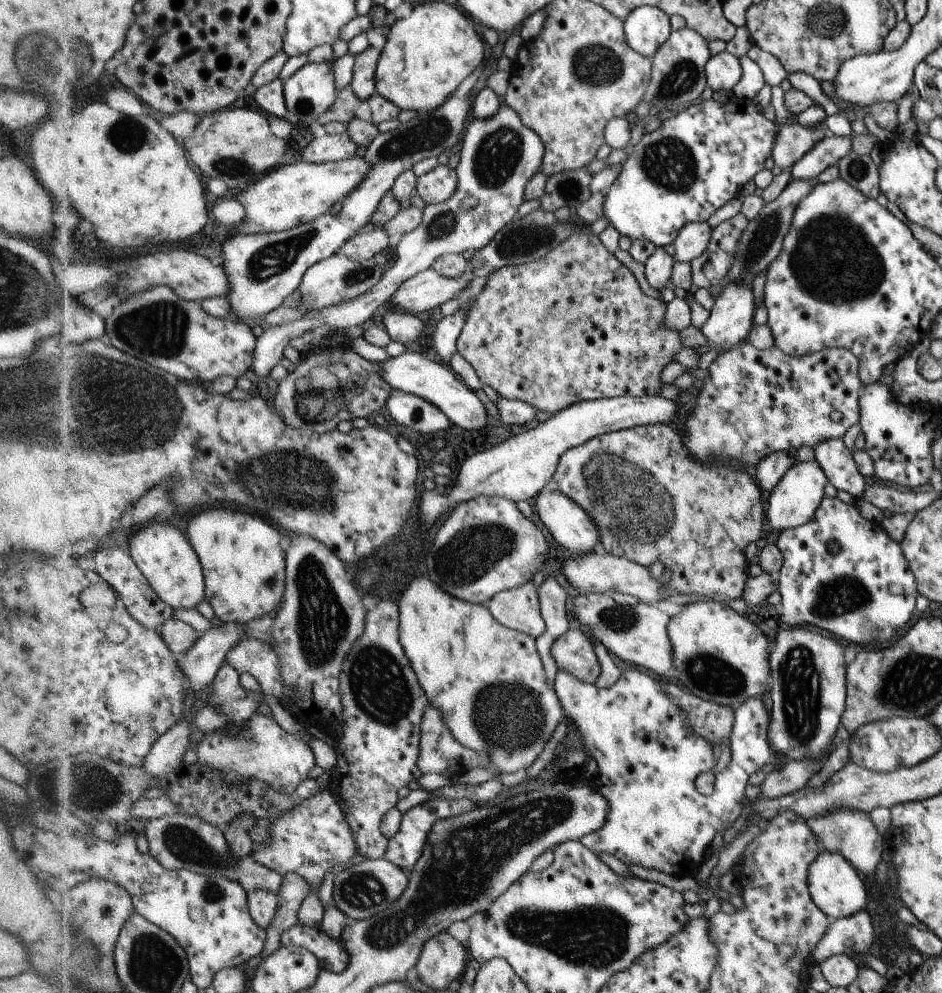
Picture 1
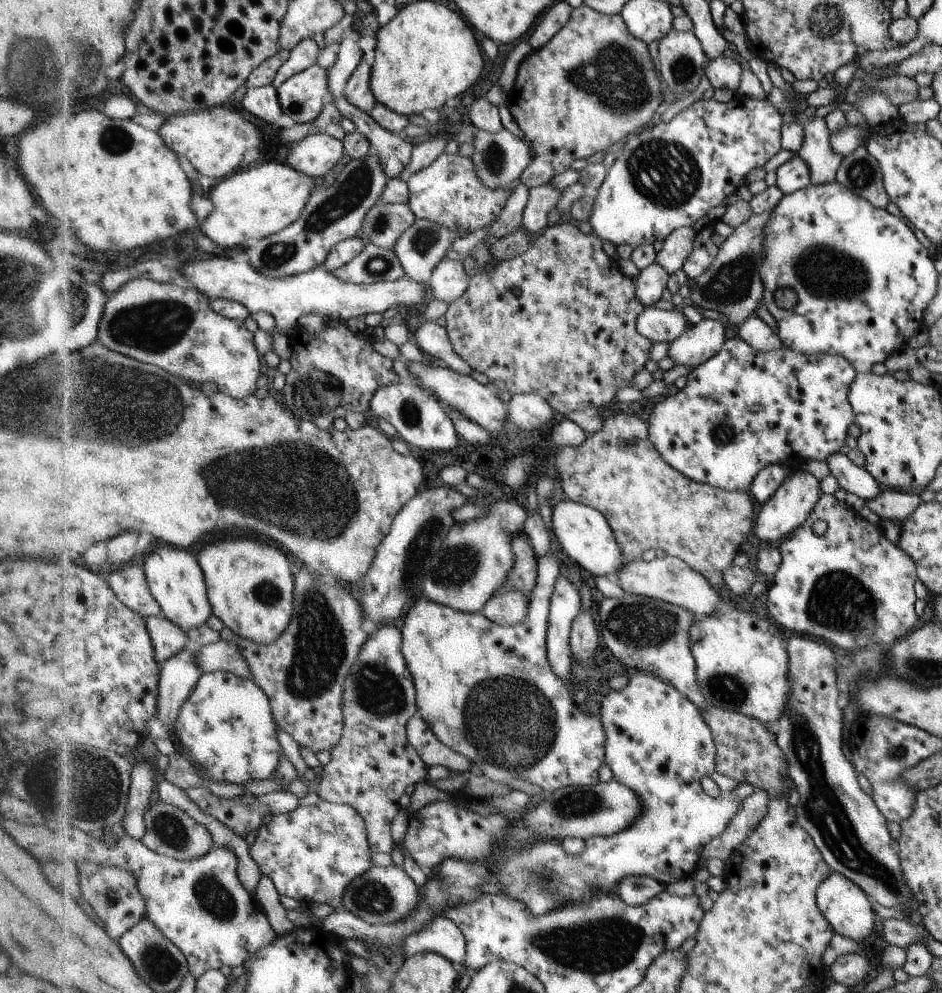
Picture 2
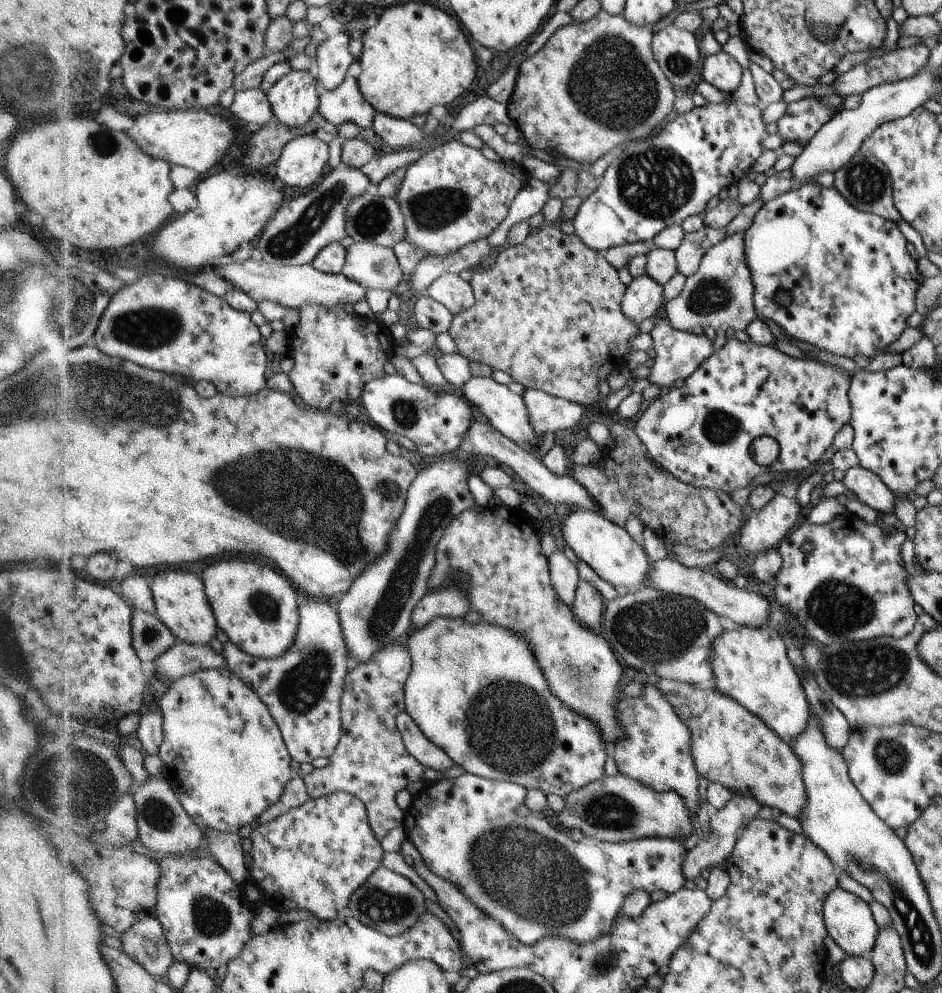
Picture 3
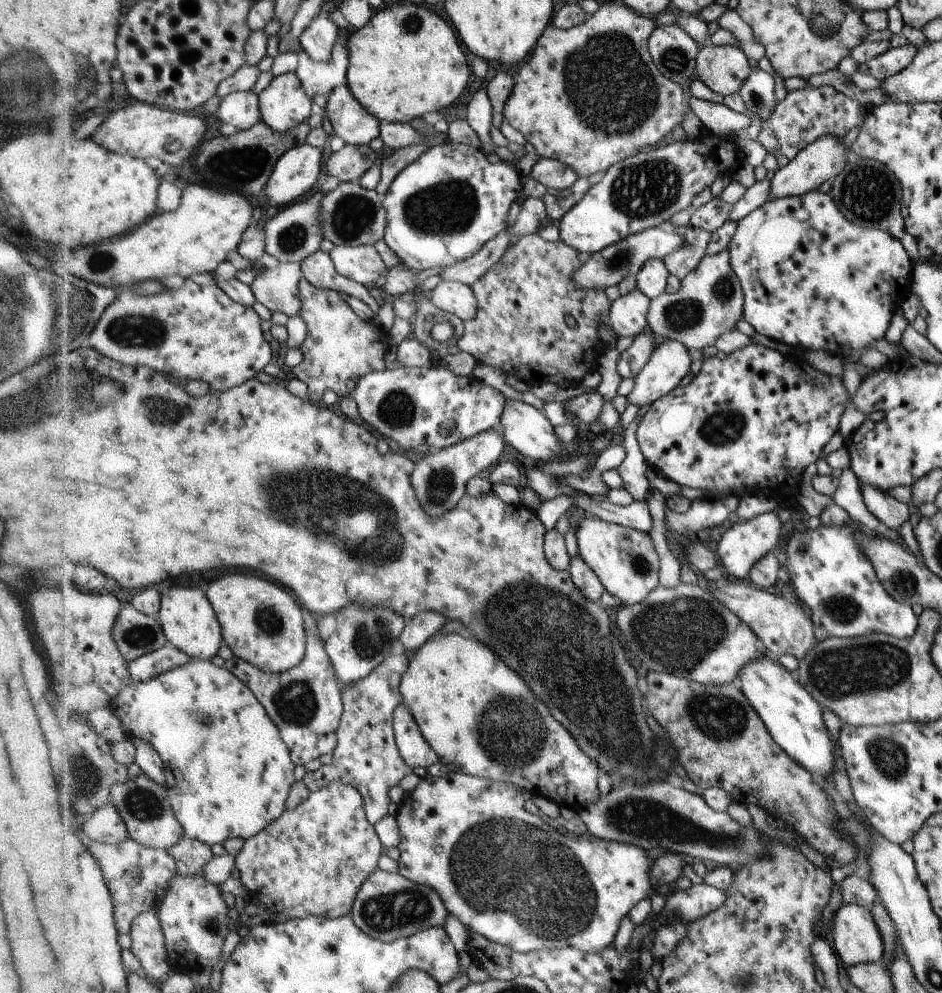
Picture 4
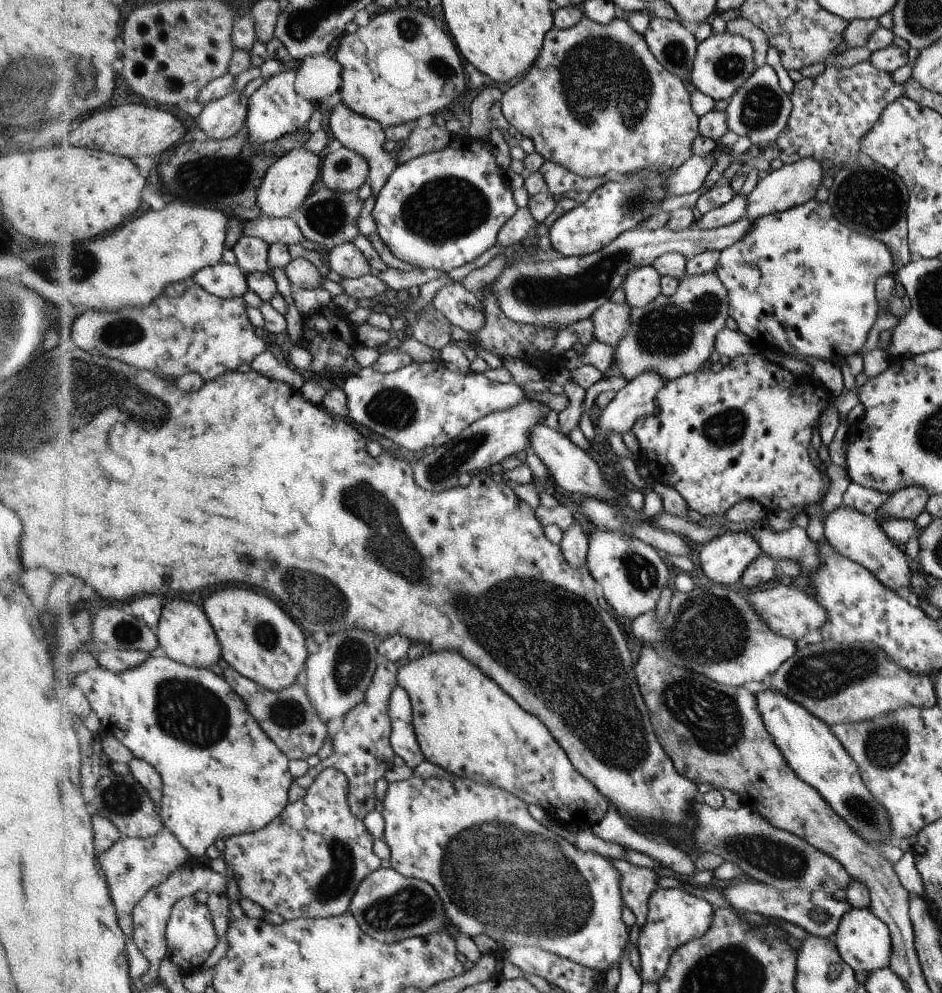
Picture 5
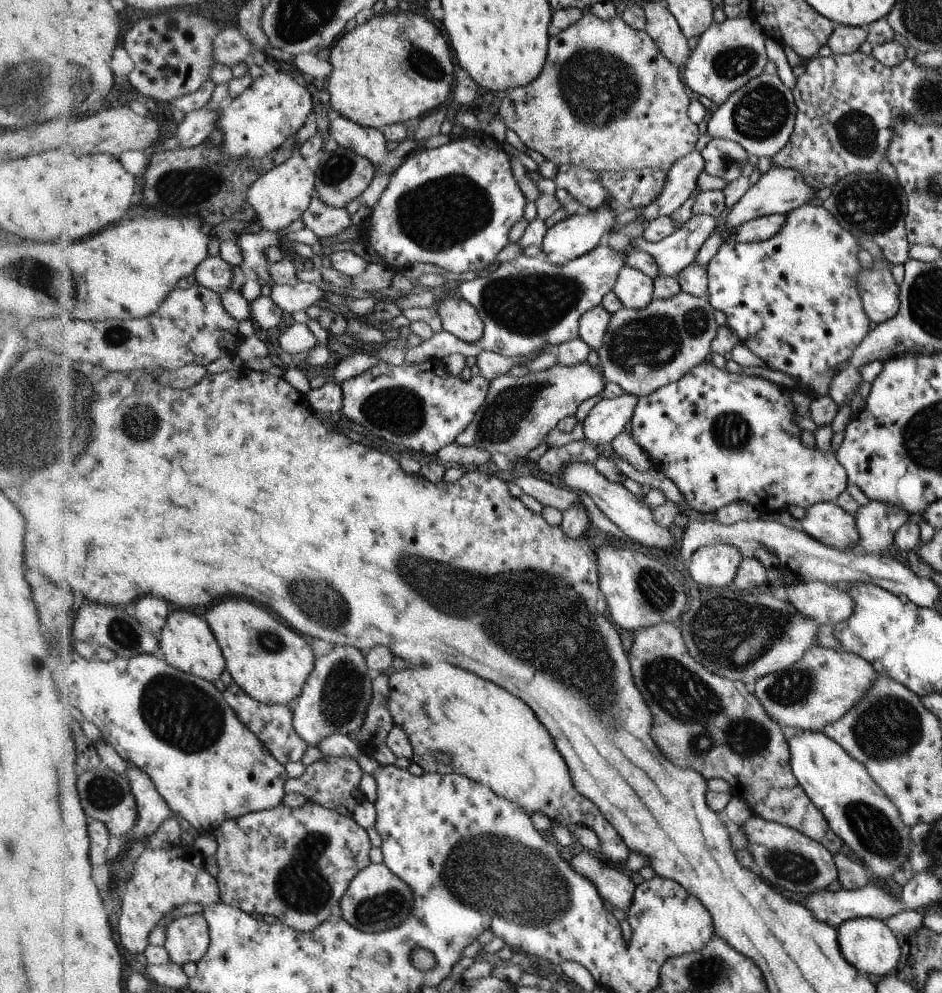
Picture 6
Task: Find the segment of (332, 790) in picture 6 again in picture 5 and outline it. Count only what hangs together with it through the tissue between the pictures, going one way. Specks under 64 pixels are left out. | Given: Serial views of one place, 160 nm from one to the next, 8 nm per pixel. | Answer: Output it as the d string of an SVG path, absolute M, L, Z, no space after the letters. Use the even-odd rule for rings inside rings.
M379 656L374 680L371 681L364 700L339 721L336 732L333 733L331 755L320 760L317 766L310 767L303 777L296 780L304 788L310 789L315 778L323 770L339 770L349 780L349 806L351 806L352 812L361 819L365 819L366 815L374 810L374 804L376 804L374 784L376 784L376 780L384 778L384 774L390 768L392 758L394 758L388 736L390 736L391 694L398 684L398 670L399 664Z

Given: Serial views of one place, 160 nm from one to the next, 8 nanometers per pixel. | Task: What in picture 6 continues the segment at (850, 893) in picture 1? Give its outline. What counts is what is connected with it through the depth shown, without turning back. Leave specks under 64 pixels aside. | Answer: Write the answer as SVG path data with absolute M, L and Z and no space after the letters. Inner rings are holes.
M856 917L844 921L838 928L840 934L840 950L844 950L844 958L852 962L865 975L884 976L896 971L902 960L902 944L898 935L890 930L882 919L872 917Z

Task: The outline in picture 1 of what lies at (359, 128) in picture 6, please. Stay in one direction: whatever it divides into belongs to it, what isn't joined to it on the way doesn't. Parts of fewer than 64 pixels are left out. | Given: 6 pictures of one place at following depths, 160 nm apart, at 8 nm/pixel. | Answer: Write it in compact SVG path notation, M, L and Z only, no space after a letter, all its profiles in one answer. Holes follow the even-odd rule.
M369 46L363 53L355 56L353 79L350 86L354 94L362 100L368 100L372 93L376 92L375 70L380 53L379 48Z

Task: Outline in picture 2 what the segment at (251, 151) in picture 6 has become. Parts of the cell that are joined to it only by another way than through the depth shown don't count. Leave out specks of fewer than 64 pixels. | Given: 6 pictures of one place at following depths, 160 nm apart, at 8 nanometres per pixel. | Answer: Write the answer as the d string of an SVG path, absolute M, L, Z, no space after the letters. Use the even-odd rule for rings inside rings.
M317 64L288 79L278 88L286 114L298 124L318 118L324 108L324 96L330 94L326 80L329 80L329 72Z

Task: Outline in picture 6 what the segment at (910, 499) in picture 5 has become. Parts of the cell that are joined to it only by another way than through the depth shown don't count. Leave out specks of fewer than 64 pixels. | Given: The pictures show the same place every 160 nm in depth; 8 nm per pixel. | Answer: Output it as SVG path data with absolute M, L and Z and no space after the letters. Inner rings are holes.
M870 501L860 506L854 518L861 540L851 550L880 554L893 543L894 535L910 516L907 510L890 503Z

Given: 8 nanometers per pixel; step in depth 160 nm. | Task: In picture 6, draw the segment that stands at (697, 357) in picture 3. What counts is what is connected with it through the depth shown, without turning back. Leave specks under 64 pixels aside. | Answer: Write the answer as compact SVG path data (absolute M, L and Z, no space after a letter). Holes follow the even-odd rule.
M624 393L615 399L602 399L583 421L585 440L592 445L610 445L633 420L639 397Z

